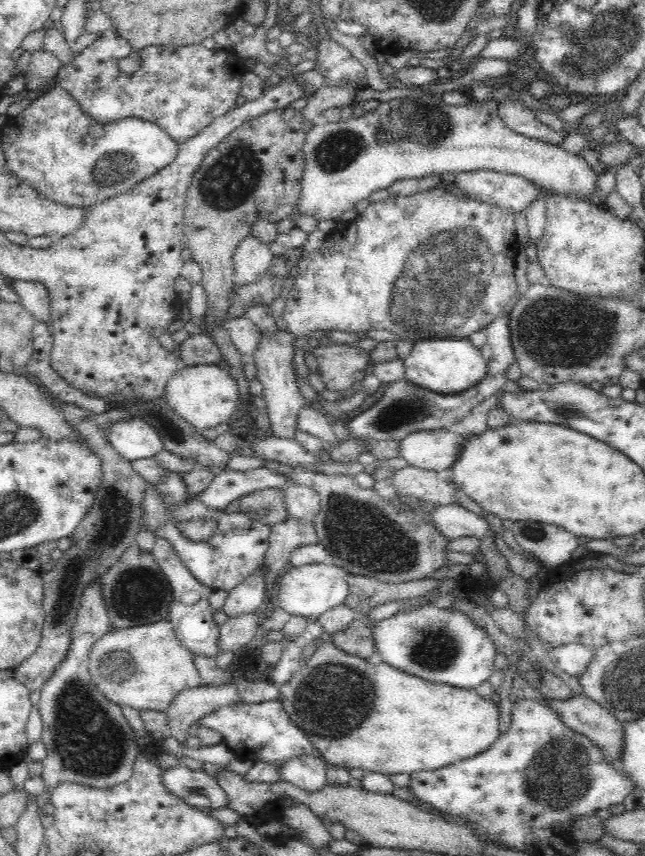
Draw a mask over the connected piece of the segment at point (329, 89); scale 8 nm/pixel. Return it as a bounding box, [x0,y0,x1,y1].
[302,85,358,123]

